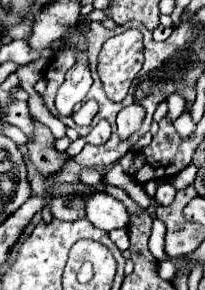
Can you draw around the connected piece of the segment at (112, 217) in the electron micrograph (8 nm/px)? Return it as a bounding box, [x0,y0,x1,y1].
[87,192,129,230]

